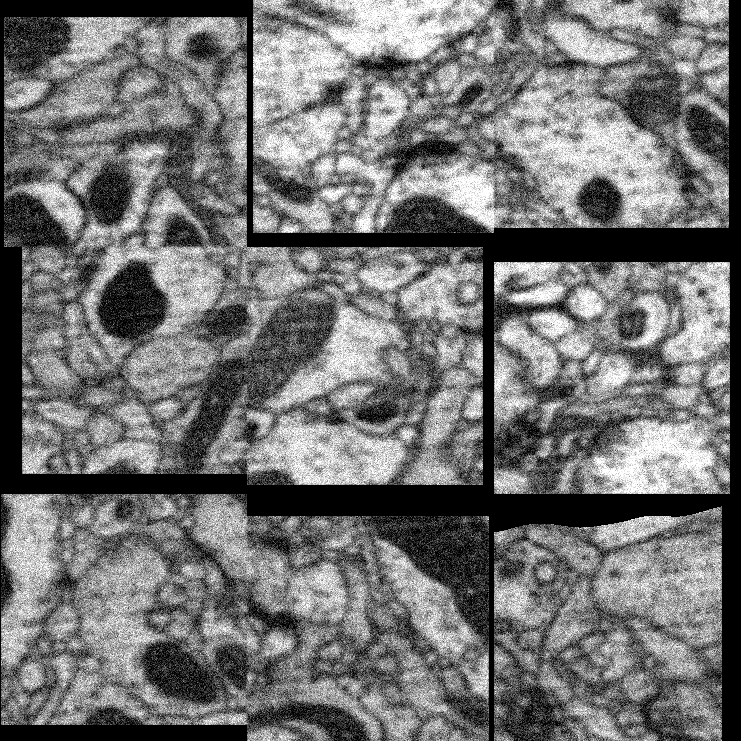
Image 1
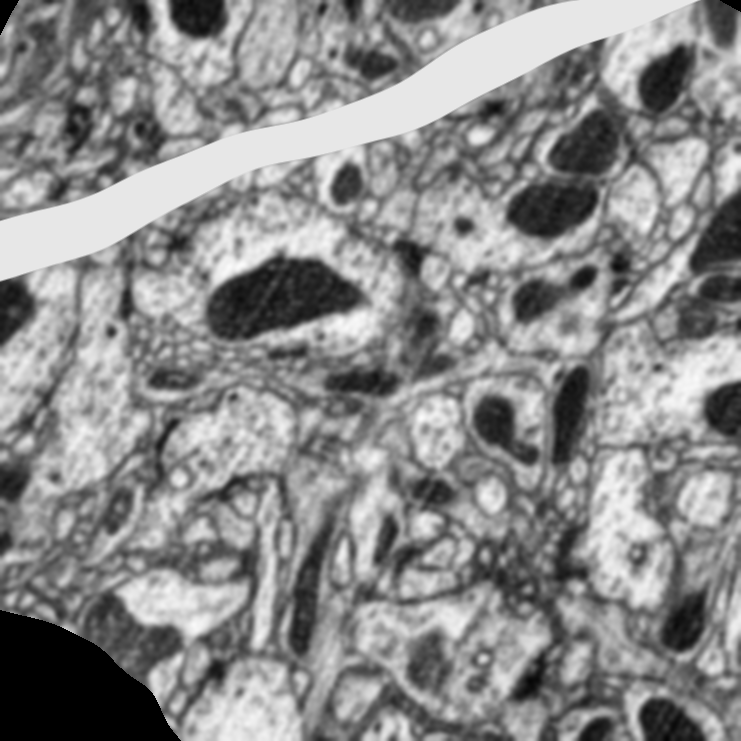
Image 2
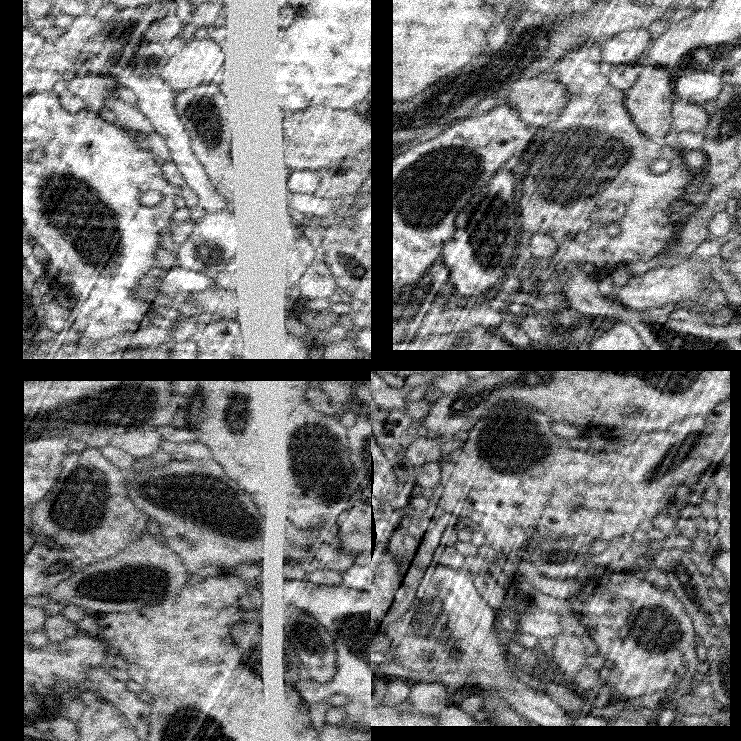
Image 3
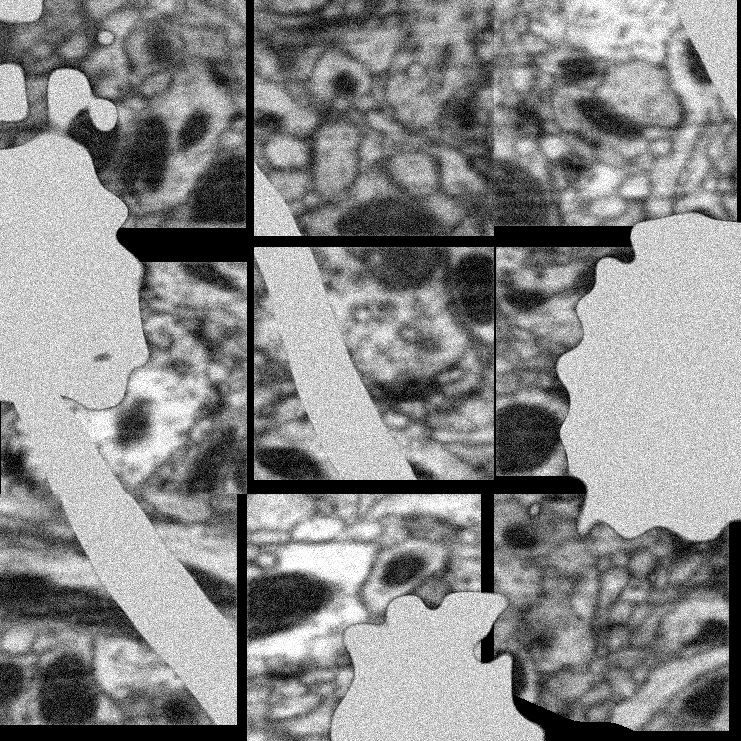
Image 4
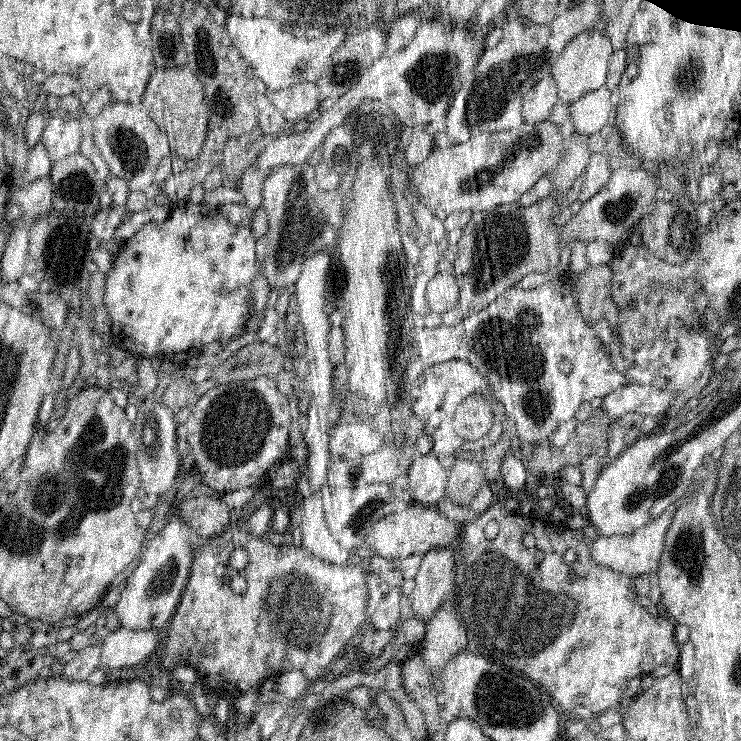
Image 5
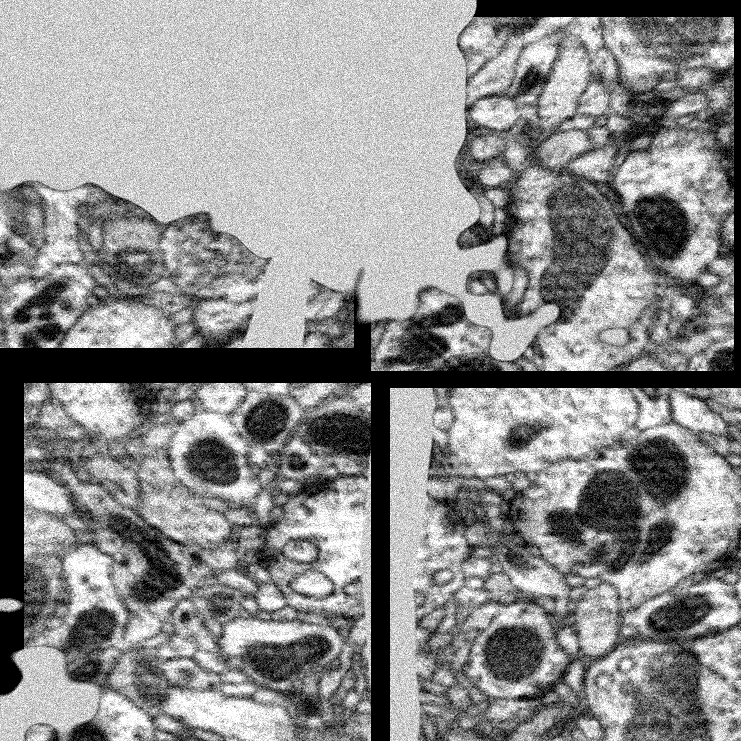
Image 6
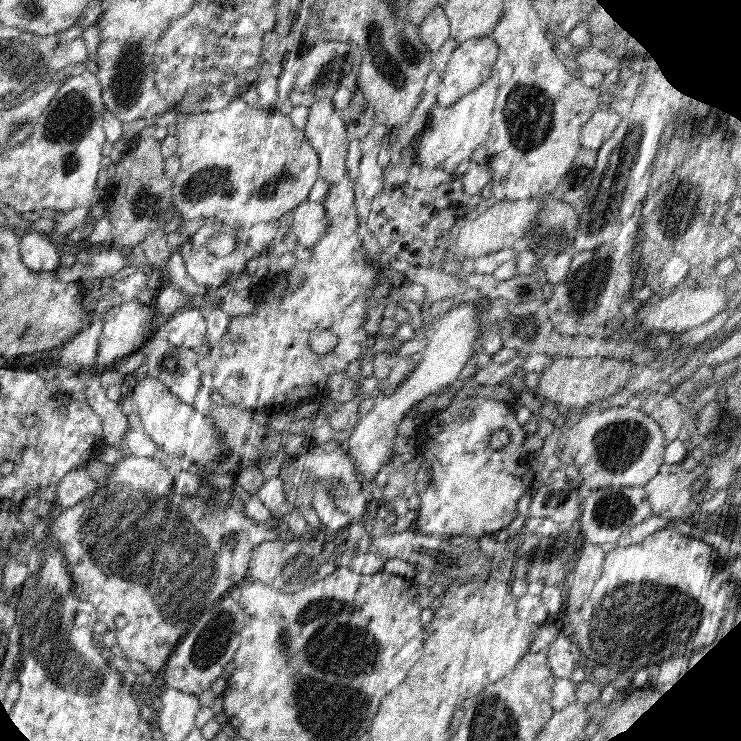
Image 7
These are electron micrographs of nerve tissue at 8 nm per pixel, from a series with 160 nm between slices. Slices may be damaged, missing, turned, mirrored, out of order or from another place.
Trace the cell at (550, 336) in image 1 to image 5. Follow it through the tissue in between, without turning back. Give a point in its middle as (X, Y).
(465, 479)

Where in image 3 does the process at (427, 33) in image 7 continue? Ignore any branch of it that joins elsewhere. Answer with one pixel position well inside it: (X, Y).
(365, 578)

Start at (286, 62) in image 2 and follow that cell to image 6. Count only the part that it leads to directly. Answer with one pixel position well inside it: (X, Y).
(170, 509)

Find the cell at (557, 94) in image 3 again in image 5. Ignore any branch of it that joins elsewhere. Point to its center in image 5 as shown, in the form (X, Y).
(434, 584)

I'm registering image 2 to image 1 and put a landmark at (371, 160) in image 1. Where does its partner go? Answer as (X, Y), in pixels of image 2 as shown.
(159, 311)

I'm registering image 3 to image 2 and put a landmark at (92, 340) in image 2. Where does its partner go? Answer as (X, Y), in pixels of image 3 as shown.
(671, 451)

